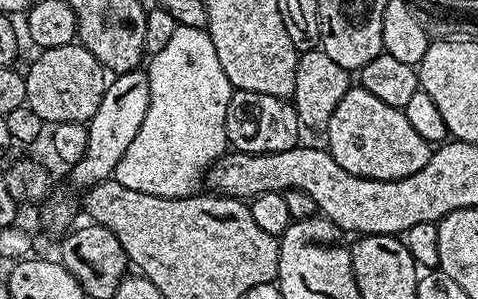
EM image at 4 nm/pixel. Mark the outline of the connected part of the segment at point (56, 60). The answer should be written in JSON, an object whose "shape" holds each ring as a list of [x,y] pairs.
{"shape":[[[72,41],[66,46],[43,49],[25,71],[25,105],[45,124],[55,126],[62,122],[88,123],[100,107],[108,85],[108,74],[94,54],[83,44]]]}

